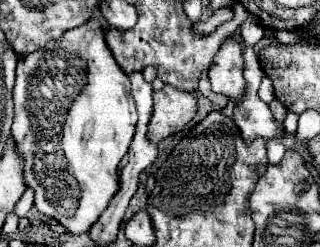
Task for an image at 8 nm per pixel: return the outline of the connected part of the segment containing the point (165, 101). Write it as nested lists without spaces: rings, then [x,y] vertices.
[[[164,85],[162,91],[154,91],[154,113],[152,113],[152,121],[148,123],[148,139],[160,143],[170,135],[180,133],[194,119],[196,111],[198,111],[198,101],[192,93]]]

